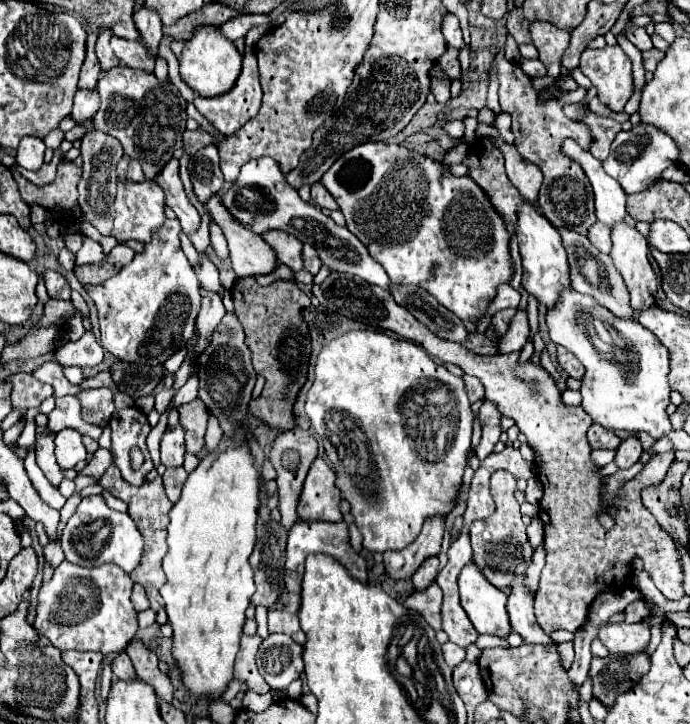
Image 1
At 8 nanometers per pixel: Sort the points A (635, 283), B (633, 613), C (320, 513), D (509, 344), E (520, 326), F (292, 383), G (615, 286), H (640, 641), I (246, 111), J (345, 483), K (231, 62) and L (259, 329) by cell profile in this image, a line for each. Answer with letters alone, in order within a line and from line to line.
A
B
C
D E
F L
G
H
I
J
K

